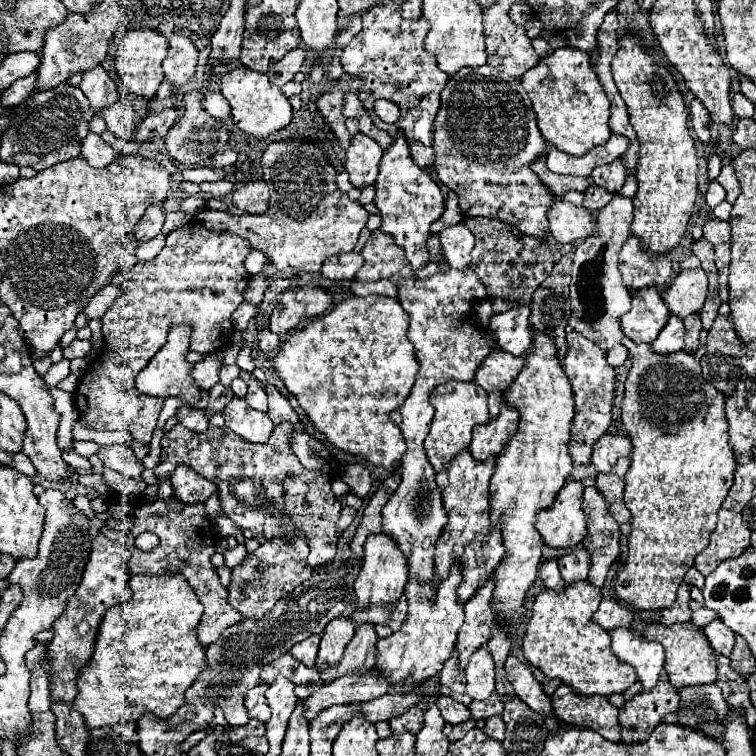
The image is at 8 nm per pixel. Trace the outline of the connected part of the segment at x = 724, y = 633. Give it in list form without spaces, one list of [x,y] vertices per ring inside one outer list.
[[[714,618],[706,628],[704,634],[708,636],[712,648],[720,654],[732,654],[734,648],[734,632],[724,626],[724,622],[720,622],[720,618]]]

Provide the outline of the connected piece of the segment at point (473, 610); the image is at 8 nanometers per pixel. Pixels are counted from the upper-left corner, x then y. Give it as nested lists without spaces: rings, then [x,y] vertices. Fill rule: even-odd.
[[[494,576],[488,578],[484,586],[476,590],[476,594],[466,602],[464,624],[458,632],[460,650],[460,666],[466,666],[468,658],[490,640],[490,630],[496,620],[496,610],[492,610],[492,590],[494,590]]]

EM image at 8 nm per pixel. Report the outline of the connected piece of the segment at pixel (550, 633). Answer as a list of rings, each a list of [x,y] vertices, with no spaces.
[[[580,580],[576,584],[566,586],[562,594],[544,590],[536,596],[532,606],[532,618],[528,620],[528,628],[522,640],[522,652],[530,666],[540,668],[548,678],[560,678],[564,684],[568,684],[572,690],[576,690],[580,696],[612,696],[626,692],[636,682],[636,672],[632,666],[618,660],[610,650],[610,634],[592,622],[592,614],[596,612],[600,604],[600,590],[596,590],[588,580]]]

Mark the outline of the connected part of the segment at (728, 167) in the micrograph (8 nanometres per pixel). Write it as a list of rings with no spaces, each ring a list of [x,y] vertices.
[[[722,160],[722,172],[718,176],[718,182],[726,190],[726,200],[730,204],[734,204],[738,194],[740,194],[740,184],[738,184],[738,178],[734,176],[734,168],[732,168],[732,164],[728,160]]]

